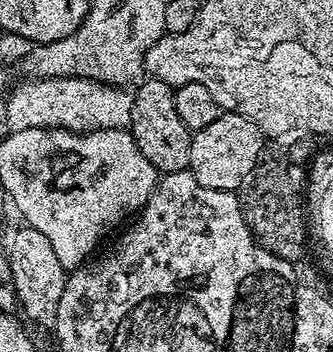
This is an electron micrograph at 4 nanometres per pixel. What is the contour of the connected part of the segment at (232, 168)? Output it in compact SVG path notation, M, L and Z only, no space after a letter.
M220 112L209 127L194 130L191 147L187 151L189 172L197 179L197 183L201 183L201 187L235 193L247 180L248 184L256 176L264 156L263 144L265 138L257 123L236 113Z

